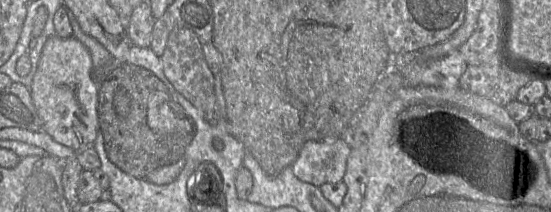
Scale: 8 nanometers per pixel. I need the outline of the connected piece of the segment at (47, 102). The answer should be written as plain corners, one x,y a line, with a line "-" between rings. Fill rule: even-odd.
52,36
43,46
37,71
29,87
43,130
56,142
76,151
93,147
100,131
100,86
93,77
89,50
75,37

